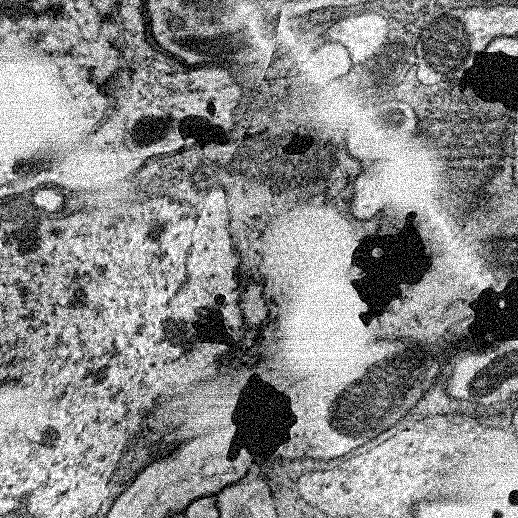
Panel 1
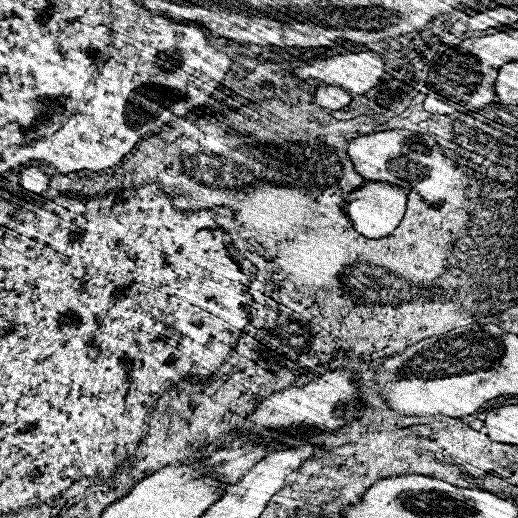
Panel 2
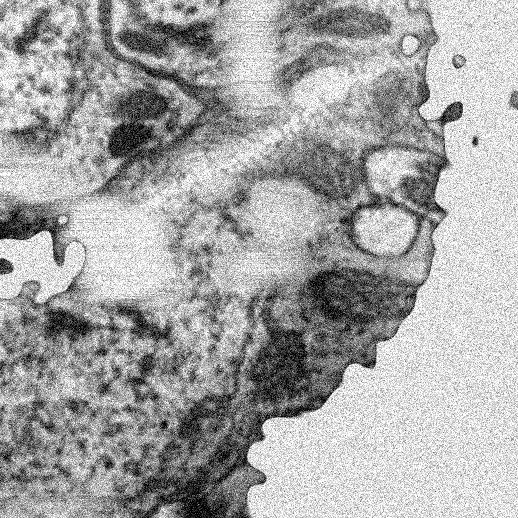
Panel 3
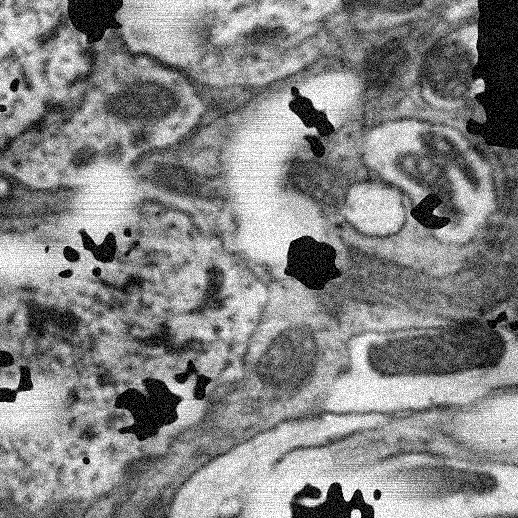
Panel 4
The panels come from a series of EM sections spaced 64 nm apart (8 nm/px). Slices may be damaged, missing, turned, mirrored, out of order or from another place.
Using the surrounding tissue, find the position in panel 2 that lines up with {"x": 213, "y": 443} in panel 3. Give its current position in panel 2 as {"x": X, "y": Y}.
{"x": 192, "y": 431}

